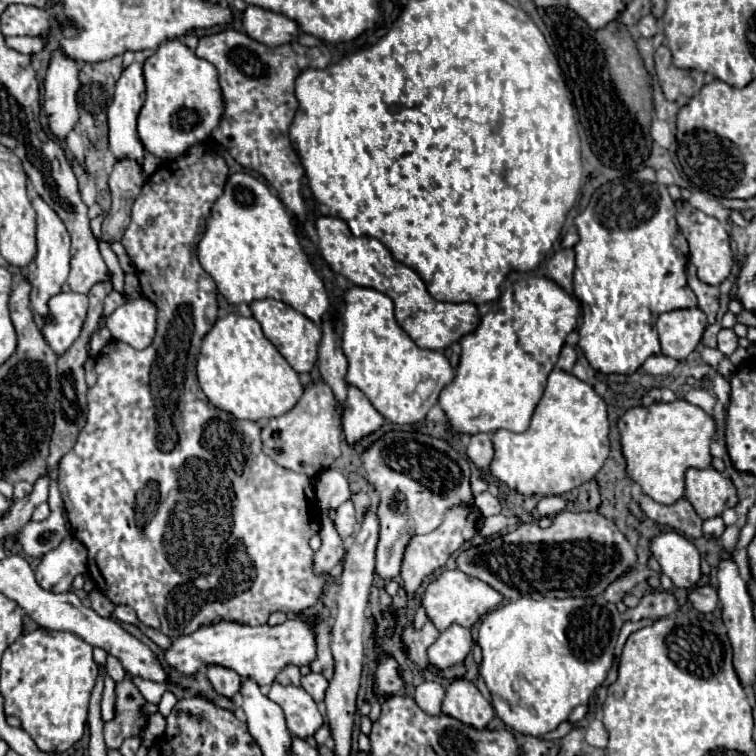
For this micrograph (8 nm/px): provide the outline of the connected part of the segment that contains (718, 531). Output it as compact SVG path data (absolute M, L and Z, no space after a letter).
M716 516L716 518L708 518L708 520L704 520L704 526L702 526L702 530L704 530L704 536L706 538L720 538L722 536L722 532L724 532L724 522L722 522L722 518L720 516Z

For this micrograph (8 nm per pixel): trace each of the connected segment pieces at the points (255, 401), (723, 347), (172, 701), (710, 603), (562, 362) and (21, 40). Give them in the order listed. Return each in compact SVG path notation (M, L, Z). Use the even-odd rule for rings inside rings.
M228 314L218 318L212 330L204 336L196 362L198 382L210 404L230 412L234 418L262 420L282 416L302 396L298 374L278 354L268 338L264 338L260 324L254 318Z
M722 328L720 334L718 334L718 350L724 356L730 356L736 348L738 348L738 336L732 330L724 330Z
M166 691L163 694L160 703L158 704L158 711L166 718L170 714L177 701L178 699L171 691Z
M700 586L690 590L690 602L700 612L714 612L718 606L718 592L712 586Z
M566 344L562 348L562 352L560 352L560 358L558 358L556 366L562 368L562 370L566 370L566 372L570 372L572 366L574 366L574 362L576 362L576 350L570 344Z
M16 36L16 38L6 38L6 44L22 54L36 54L40 52L48 42L46 38L34 38L34 36Z

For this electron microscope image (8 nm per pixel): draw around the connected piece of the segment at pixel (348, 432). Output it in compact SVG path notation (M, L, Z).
M354 386L348 388L348 398L344 402L344 436L350 446L354 446L358 440L370 436L378 428L382 428L384 416L370 404L370 400Z

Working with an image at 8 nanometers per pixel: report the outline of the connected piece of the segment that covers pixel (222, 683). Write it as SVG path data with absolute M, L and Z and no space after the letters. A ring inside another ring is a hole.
M208 666L206 676L212 682L214 690L224 698L232 700L242 688L242 680L238 678L238 674L234 674L234 670L226 670L220 666Z

